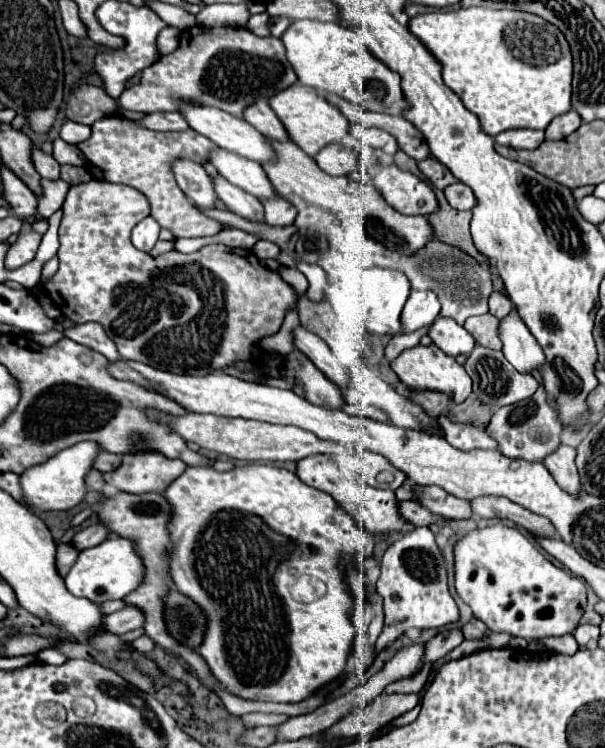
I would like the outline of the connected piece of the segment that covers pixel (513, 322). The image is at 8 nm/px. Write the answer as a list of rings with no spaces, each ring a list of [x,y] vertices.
[[[512,309],[506,321],[500,321],[498,335],[502,341],[502,353],[514,365],[514,369],[520,373],[532,373],[540,369],[544,363],[544,353],[534,335],[526,329],[522,317],[518,317],[516,309]]]

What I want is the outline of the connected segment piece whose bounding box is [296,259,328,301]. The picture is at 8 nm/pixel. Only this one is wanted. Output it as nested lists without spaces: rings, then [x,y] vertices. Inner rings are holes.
[[[296,259],[296,269],[302,271],[310,283],[310,299],[320,299],[326,285],[328,285],[328,277],[326,277],[326,271],[314,263],[308,263],[308,261],[302,261],[302,259]]]

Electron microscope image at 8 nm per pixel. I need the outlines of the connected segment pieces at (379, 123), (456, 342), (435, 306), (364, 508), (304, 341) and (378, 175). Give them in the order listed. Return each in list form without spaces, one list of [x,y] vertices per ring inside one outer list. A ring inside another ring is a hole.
[[[370,113],[370,123],[374,127],[382,127],[384,131],[392,133],[400,145],[400,149],[410,155],[412,159],[420,161],[430,157],[428,143],[424,141],[422,133],[404,117],[392,117],[392,115],[382,115],[382,113]]]
[[[438,317],[430,329],[428,329],[428,337],[446,353],[456,357],[458,353],[468,355],[474,349],[474,339],[470,337],[470,333],[460,327],[454,319],[450,317]]]
[[[412,291],[402,309],[402,335],[428,327],[438,313],[440,303],[432,291]]]
[[[310,455],[302,461],[298,461],[298,477],[310,485],[310,487],[316,487],[320,491],[326,491],[328,495],[332,495],[336,499],[336,503],[346,511],[350,513],[370,535],[374,533],[380,533],[380,531],[396,531],[396,533],[408,533],[412,531],[414,527],[410,523],[406,523],[400,515],[398,515],[398,509],[396,509],[396,497],[392,491],[382,491],[382,489],[374,489],[366,483],[356,483],[356,481],[348,481],[340,475],[338,467],[328,459],[328,457],[322,457],[322,455]]]
[[[298,327],[294,331],[294,345],[296,349],[300,349],[332,383],[336,383],[342,389],[344,383],[344,367],[340,367],[332,355],[332,351],[328,349],[328,345],[316,337],[314,333]]]
[[[384,163],[374,173],[374,185],[384,199],[404,215],[434,215],[438,201],[434,191],[416,175]]]

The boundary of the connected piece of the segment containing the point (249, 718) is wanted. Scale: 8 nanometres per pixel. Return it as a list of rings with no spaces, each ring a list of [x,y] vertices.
[[[248,713],[242,717],[246,725],[250,727],[258,727],[258,725],[280,725],[282,721],[286,721],[286,715],[262,715],[262,713]]]

